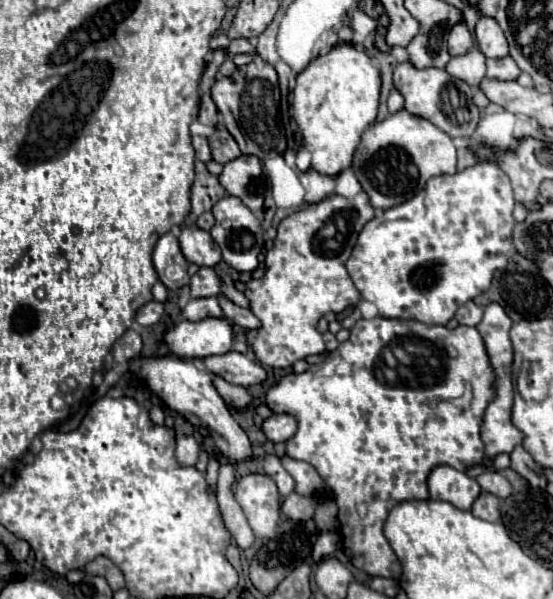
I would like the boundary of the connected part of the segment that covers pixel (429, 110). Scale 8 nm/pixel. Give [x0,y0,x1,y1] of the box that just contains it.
[394,63,480,137]

